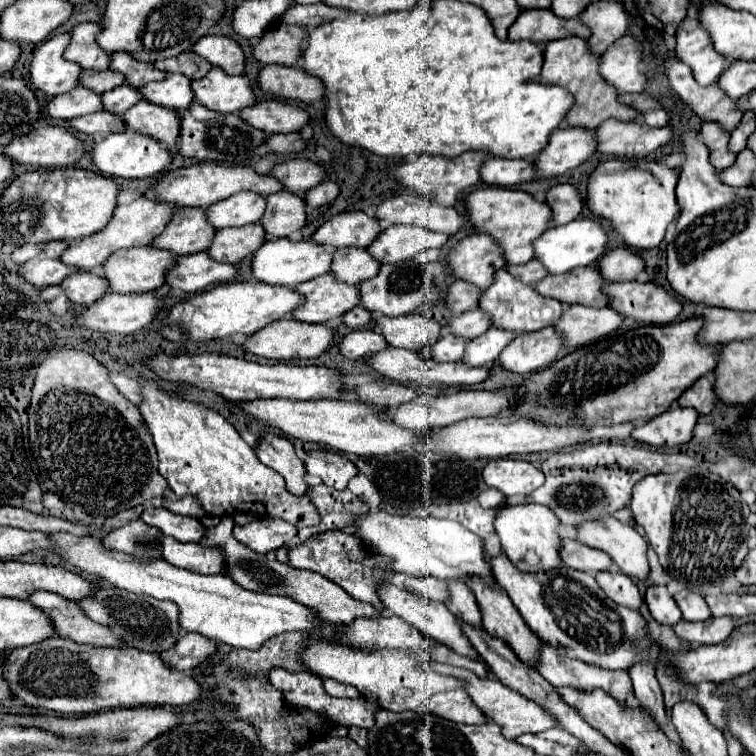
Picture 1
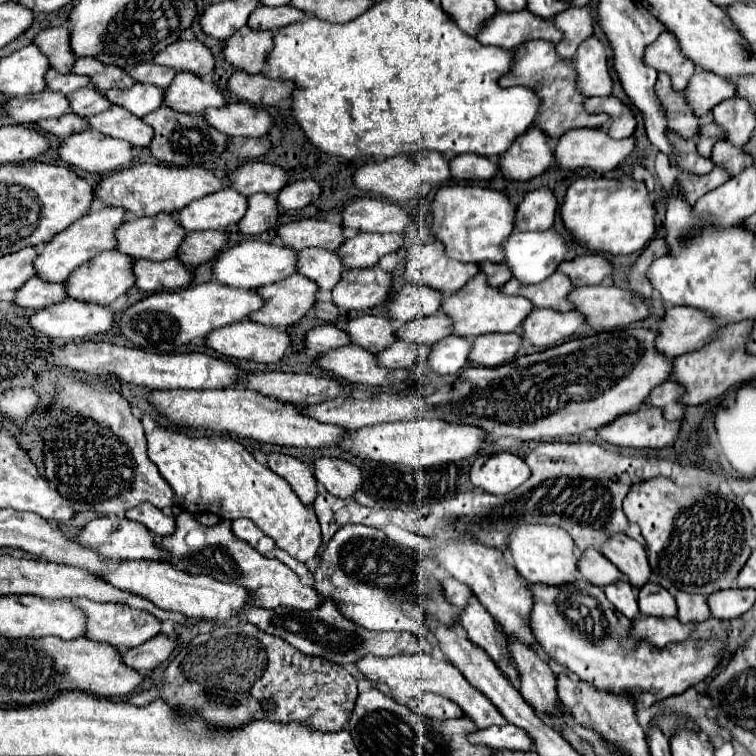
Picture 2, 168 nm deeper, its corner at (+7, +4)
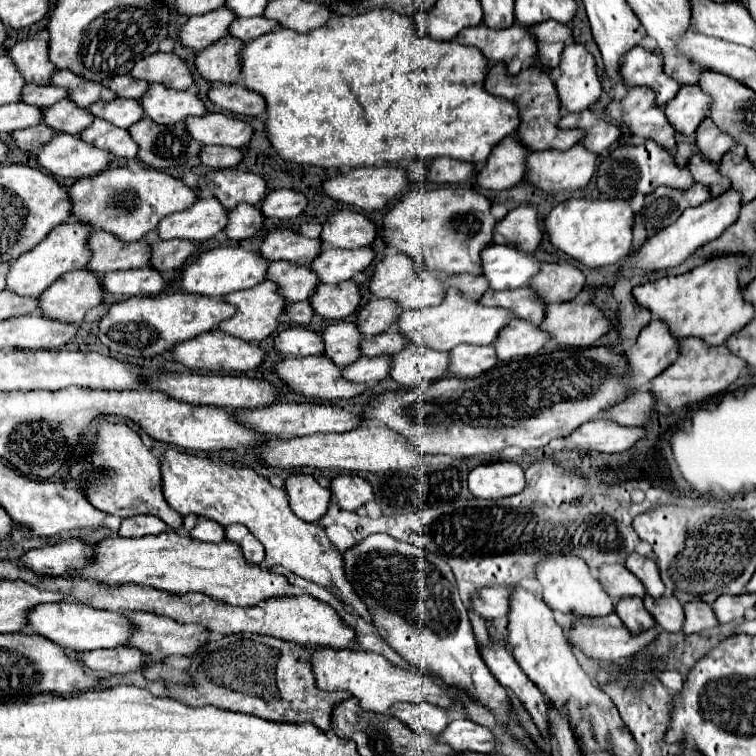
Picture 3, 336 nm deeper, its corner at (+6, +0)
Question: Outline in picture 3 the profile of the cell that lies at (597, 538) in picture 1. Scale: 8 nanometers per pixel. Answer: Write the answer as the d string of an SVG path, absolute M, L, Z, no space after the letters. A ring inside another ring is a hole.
M631 553L629 559L625 561L625 567L633 575L637 575L641 579L641 583L645 585L645 589L647 589L647 593L651 597L663 597L665 585L663 585L661 577L659 577L659 569L657 569L657 563L655 561L651 561L647 557L641 557L637 553Z

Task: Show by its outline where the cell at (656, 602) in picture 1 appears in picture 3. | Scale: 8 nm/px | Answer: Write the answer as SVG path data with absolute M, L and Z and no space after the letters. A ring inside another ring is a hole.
M647 595L643 601L645 601L645 609L655 617L655 621L661 629L671 631L671 633L681 631L685 613L683 613L683 605L675 597L653 599L651 595Z

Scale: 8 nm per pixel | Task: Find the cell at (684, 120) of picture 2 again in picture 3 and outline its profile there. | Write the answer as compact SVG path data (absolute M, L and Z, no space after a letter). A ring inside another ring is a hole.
M629 87L627 95L621 101L611 101L603 109L603 113L609 121L613 121L617 125L625 125L629 129L629 133L635 135L635 137L653 139L653 141L657 141L657 145L661 145L663 149L669 149L669 151L675 149L675 129L665 119L663 109L655 105L655 95L653 95L651 89L647 89L647 87Z

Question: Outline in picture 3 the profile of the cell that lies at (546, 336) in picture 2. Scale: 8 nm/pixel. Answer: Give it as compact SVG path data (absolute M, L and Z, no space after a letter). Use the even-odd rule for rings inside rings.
M511 319L511 323L505 325L505 329L501 329L501 333L497 335L493 347L497 353L497 361L507 363L509 359L535 355L547 341L549 335L539 327L523 319Z

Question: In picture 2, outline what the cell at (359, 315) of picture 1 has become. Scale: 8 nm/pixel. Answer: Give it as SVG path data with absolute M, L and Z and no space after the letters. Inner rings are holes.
M332 301L330 303L316 303L314 311L316 311L316 317L324 319L326 323L332 323L340 317L340 309L336 305L332 305Z

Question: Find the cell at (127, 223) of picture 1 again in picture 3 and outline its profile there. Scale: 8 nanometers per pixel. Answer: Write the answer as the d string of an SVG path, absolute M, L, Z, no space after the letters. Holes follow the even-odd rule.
M71 223L71 225L57 225L35 249L23 253L21 257L13 259L9 263L7 273L7 291L21 295L21 297L39 297L53 281L57 281L59 275L75 269L83 269L83 265L89 261L89 249L87 239L91 235L91 227L83 223Z

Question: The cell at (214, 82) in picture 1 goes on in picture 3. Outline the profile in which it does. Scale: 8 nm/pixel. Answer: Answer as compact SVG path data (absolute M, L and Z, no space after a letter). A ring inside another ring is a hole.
M157 83L149 85L139 103L145 117L157 125L173 125L185 121L189 115L205 115L205 105L193 91L175 91Z

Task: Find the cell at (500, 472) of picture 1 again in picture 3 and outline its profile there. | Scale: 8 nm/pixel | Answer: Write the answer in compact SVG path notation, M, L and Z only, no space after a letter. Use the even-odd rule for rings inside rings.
M511 461L483 463L469 473L469 491L479 499L503 499L525 487L523 469Z

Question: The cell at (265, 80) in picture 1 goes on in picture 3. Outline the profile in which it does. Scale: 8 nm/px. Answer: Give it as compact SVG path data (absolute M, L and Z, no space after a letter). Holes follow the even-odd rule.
M215 83L209 93L209 101L233 115L247 115L247 117L263 117L265 115L265 101L259 93L245 89L243 85L225 85Z

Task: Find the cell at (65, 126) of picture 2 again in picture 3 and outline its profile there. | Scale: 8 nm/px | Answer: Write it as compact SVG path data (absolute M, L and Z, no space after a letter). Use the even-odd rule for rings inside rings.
M43 123L35 125L35 127L29 127L29 129L19 129L19 131L11 133L15 145L21 151L27 151L27 153L37 153L41 149L41 145L45 145L53 135L55 135L55 131L45 127Z

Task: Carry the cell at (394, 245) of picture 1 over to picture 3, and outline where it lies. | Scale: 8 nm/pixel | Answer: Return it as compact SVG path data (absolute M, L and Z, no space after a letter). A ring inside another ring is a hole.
M371 247L361 249L323 249L311 263L311 271L317 275L319 283L339 283L351 279L355 273L367 269L375 253Z

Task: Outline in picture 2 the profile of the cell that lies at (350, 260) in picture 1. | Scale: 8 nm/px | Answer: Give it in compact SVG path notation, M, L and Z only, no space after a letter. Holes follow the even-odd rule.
M302 249L300 251L298 273L318 283L320 301L326 301L326 297L330 299L330 291L340 281L344 271L348 269L344 269L344 263L340 261L340 257L336 257L334 251L328 251L328 249Z

